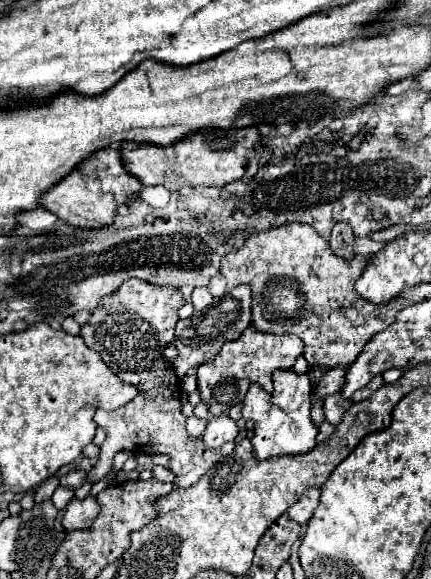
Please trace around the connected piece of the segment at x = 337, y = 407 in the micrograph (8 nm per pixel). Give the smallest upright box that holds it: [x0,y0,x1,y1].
[324,394,346,426]

